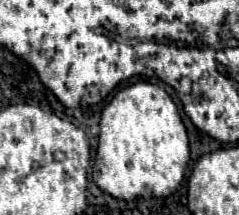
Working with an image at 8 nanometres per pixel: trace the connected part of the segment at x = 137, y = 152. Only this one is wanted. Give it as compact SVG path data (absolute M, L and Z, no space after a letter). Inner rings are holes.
M139 81L111 99L101 113L99 147L93 165L93 183L117 197L167 197L181 185L189 163L189 139L179 109L159 85Z

